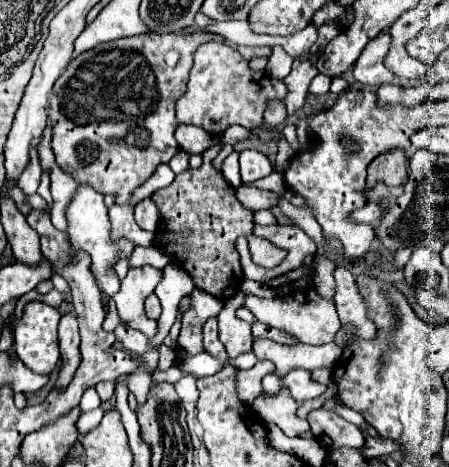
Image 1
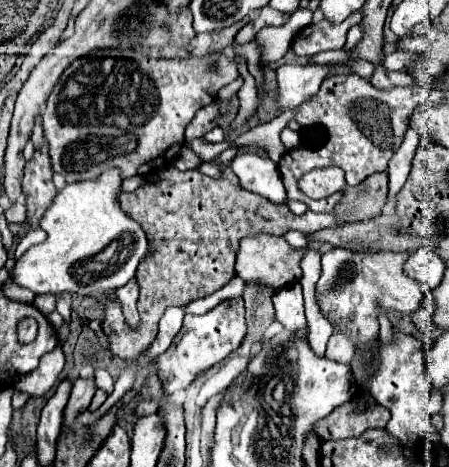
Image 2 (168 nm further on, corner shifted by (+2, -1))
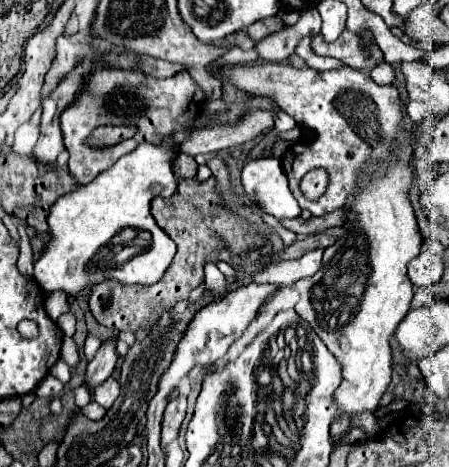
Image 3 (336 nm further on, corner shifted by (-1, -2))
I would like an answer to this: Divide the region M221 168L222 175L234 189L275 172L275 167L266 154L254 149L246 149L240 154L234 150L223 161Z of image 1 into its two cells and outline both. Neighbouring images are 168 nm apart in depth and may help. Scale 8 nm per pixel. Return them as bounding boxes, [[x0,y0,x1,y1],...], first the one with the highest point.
[[239,149,275,184],[221,150,244,189]]

